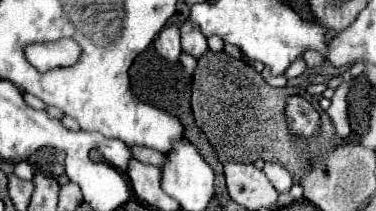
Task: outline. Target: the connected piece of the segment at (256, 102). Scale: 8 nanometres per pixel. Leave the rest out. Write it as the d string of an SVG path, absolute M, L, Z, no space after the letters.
M186 20L182 24L180 32L182 32L182 50L186 54L192 54L198 58L198 68L194 72L194 86L192 86L192 110L196 116L196 124L208 136L210 144L216 150L218 160L222 164L226 164L226 162L254 162L256 158L282 162L294 176L294 182L298 182L298 176L304 170L300 166L306 166L306 164L298 162L298 154L300 154L302 146L298 140L294 140L290 136L290 130L286 126L286 88L272 88L244 60L234 60L226 52L214 54L212 50L208 50L206 36L200 32L200 28L196 24Z

